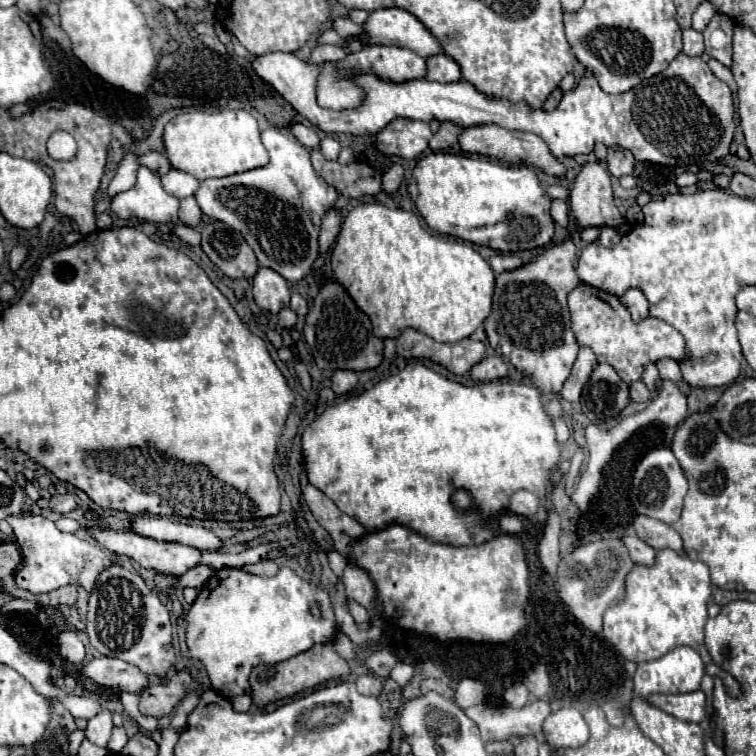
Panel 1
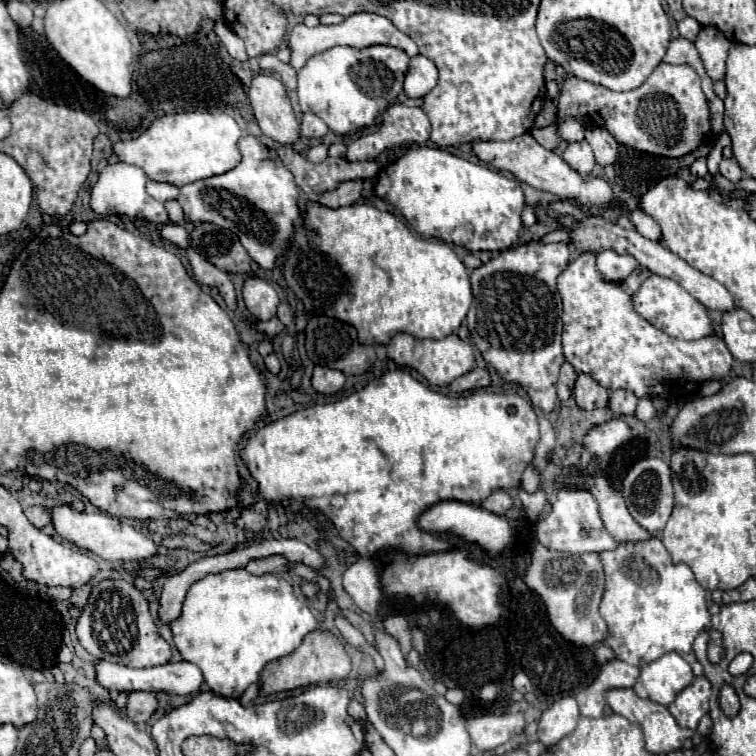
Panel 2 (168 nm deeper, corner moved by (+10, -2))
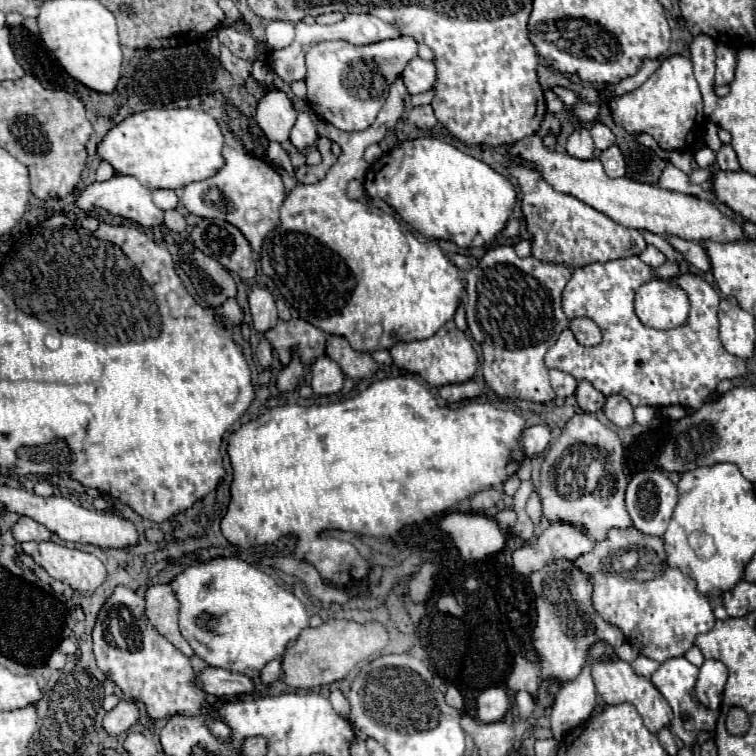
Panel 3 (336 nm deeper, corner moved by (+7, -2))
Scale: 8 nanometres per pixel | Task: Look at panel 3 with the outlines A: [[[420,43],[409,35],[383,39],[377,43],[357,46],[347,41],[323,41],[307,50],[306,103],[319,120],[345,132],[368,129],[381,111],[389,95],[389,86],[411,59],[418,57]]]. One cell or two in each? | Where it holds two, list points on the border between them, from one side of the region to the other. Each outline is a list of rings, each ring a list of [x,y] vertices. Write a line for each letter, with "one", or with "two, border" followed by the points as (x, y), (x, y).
A: one

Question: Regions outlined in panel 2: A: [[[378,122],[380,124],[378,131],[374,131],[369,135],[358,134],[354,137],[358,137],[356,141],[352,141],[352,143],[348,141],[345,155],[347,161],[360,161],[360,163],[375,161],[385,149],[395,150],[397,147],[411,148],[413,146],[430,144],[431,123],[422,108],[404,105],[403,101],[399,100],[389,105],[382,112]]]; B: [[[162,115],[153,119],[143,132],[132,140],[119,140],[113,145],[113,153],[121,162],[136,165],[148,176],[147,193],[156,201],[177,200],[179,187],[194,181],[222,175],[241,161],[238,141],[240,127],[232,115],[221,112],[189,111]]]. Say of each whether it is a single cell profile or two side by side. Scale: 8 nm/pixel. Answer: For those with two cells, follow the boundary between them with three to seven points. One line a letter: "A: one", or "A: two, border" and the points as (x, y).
A: one
B: two, border (148, 178), (170, 182), (178, 187)

